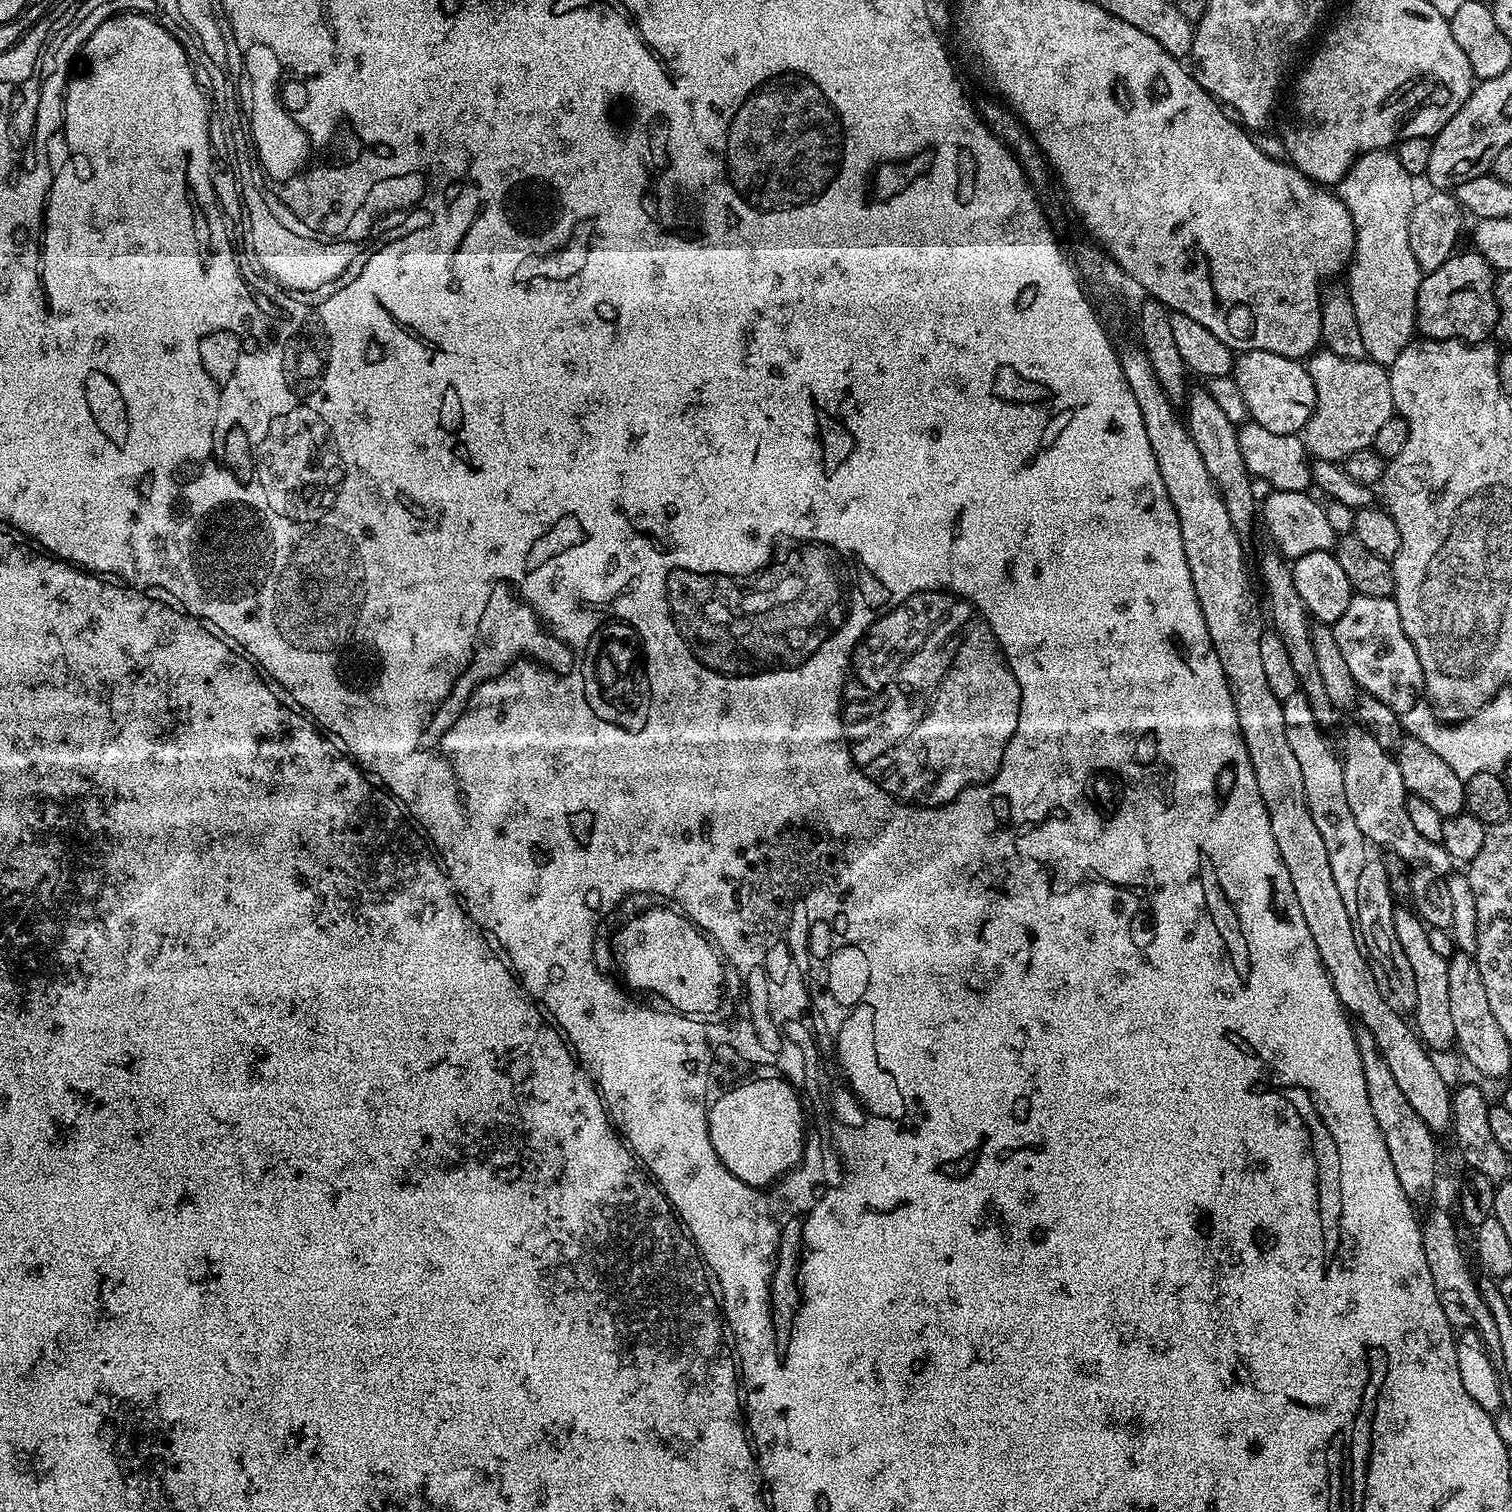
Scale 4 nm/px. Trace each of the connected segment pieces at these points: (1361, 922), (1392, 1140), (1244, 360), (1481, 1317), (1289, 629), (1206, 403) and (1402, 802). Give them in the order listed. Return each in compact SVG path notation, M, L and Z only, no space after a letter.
M1380 858L1365 860L1358 877L1358 910L1354 914L1354 923L1360 937L1361 945L1370 957L1373 965L1382 973L1382 979L1390 982L1391 999L1400 1010L1415 1009L1414 970L1410 970L1410 962L1406 962L1406 954L1402 954L1402 946L1398 943L1398 934L1394 934L1392 919L1396 913L1389 879Z
M1362 1027L1355 1029L1358 1054L1362 1058L1362 1070L1366 1074L1366 1090L1370 1098L1370 1110L1374 1110L1374 1122L1378 1122L1378 1130L1382 1130L1382 1138L1386 1138L1386 1150L1390 1153L1390 1163L1394 1166L1394 1174L1398 1174L1398 1182L1402 1182L1402 1190L1413 1202L1431 1197L1432 1187L1438 1175L1436 1169L1436 1140L1437 1137L1414 1114L1414 1106L1406 1102L1406 1094L1394 1079L1390 1066L1386 1066L1386 1058L1378 1050L1374 1042L1374 1034Z
M1262 350L1241 352L1234 360L1234 378L1238 382L1238 390L1242 390L1242 398L1246 398L1252 422L1283 436L1303 433L1316 405L1316 395L1314 382L1301 361Z
M1435 1211L1428 1222L1423 1223L1423 1249L1426 1253L1427 1265L1430 1267L1431 1277L1442 1304L1443 1313L1447 1320L1458 1330L1473 1330L1483 1338L1490 1354L1491 1364L1497 1371L1503 1371L1502 1346L1499 1345L1499 1333L1495 1327L1494 1316L1485 1300L1481 1296L1477 1277L1474 1278L1468 1260L1458 1240L1456 1230L1447 1211Z
M1269 550L1260 560L1260 580L1264 583L1262 596L1266 601L1266 612L1270 617L1271 627L1282 638L1286 645L1286 650L1290 653L1290 662L1294 669L1294 674L1298 674L1300 691L1308 700L1308 705L1312 707L1312 713L1316 723L1321 729L1329 730L1336 724L1338 712L1332 707L1330 694L1326 694L1326 686L1322 682L1322 674L1318 674L1318 658L1314 658L1314 646L1312 645L1312 625L1313 621L1308 615L1308 608L1302 602L1298 590L1294 588L1294 578L1292 577L1291 563L1275 550Z
M1200 386L1187 393L1186 405L1188 404L1188 416L1186 412L1186 423L1188 433L1198 446L1198 454L1202 454L1202 462L1206 462L1206 471L1210 473L1210 478L1214 486L1220 492L1222 502L1226 502L1226 514L1230 514L1230 526L1241 538L1247 538L1252 532L1252 523L1258 520L1258 502L1254 498L1251 490L1253 477L1249 475L1243 452L1239 448L1239 438L1237 436L1237 425L1226 418L1218 402L1209 394L1207 387Z
M1363 726L1355 727L1348 728L1344 732L1342 782L1346 794L1346 806L1350 806L1354 822L1358 822L1358 830L1362 830L1369 845L1377 844L1380 850L1393 851L1409 866L1429 868L1437 876L1447 877L1454 867L1452 855L1443 844L1435 844L1422 838L1422 834L1418 834L1418 830L1410 822L1408 813L1410 793L1404 788L1397 757L1389 749L1378 746L1377 740Z

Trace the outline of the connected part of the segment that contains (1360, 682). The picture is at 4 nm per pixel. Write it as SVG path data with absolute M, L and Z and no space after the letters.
M1353 595L1342 618L1331 625L1331 630L1360 692L1378 698L1382 706L1390 706L1390 710L1397 714L1421 703L1425 695L1422 662L1418 662L1414 642L1410 642L1410 638L1406 638L1406 630L1402 630L1402 618L1398 618L1398 606L1392 596Z

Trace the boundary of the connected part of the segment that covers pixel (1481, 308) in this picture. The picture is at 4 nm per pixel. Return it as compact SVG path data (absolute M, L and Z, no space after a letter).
M1475 250L1457 251L1438 270L1427 273L1418 286L1416 332L1429 340L1462 340L1478 344L1497 331L1500 307L1496 305L1494 269L1487 258Z

